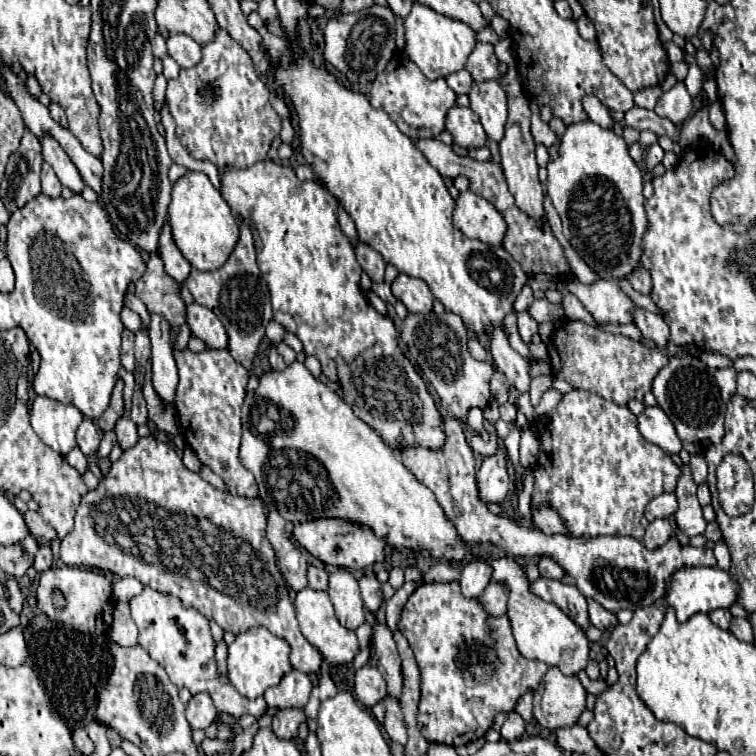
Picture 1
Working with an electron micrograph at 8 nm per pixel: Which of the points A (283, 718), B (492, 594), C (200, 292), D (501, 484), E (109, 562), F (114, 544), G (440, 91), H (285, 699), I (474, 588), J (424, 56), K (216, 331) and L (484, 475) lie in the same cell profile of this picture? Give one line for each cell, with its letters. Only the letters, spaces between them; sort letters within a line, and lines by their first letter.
A
B
C
D L
E F
G
H
I
J
K

